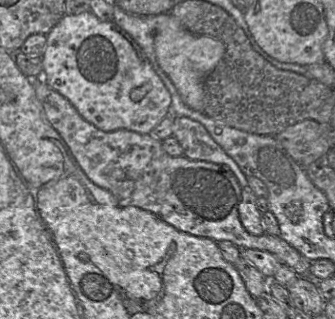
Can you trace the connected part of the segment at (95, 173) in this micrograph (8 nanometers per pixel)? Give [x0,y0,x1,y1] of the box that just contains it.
[32,77,312,277]

